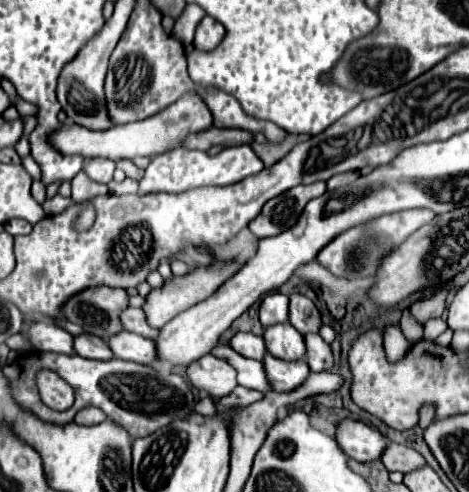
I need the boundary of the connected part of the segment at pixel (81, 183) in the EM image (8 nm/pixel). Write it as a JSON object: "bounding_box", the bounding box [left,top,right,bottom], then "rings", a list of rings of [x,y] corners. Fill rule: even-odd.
{"bounding_box":[72,172,108,202],"rings":[[[80,172],[80,174],[72,180],[72,200],[74,200],[74,202],[86,202],[88,198],[98,196],[98,194],[106,194],[106,192],[108,192],[108,186],[90,180],[84,172]]]}

